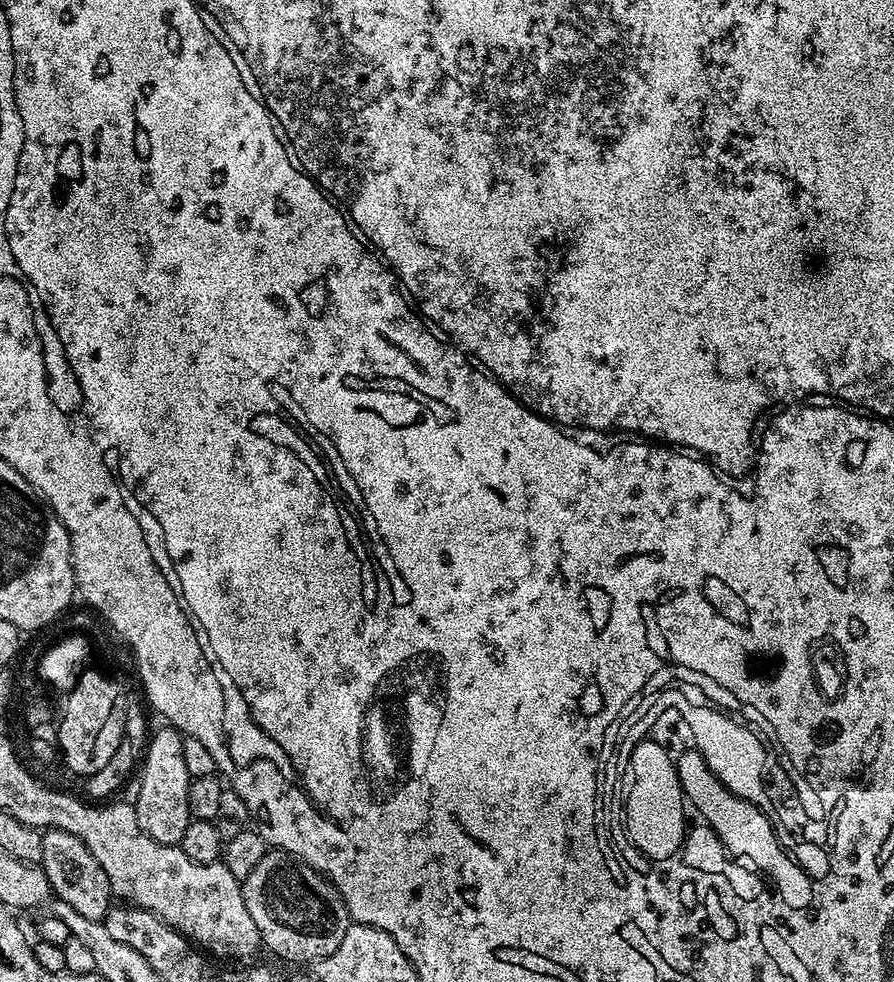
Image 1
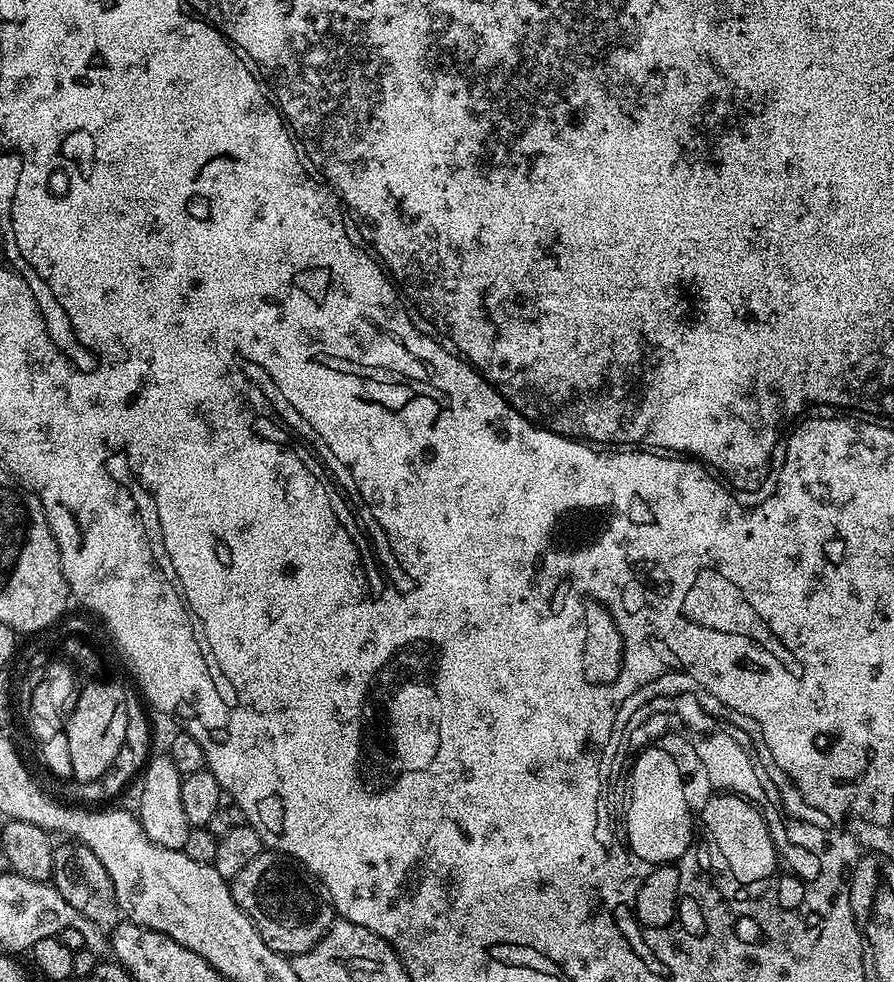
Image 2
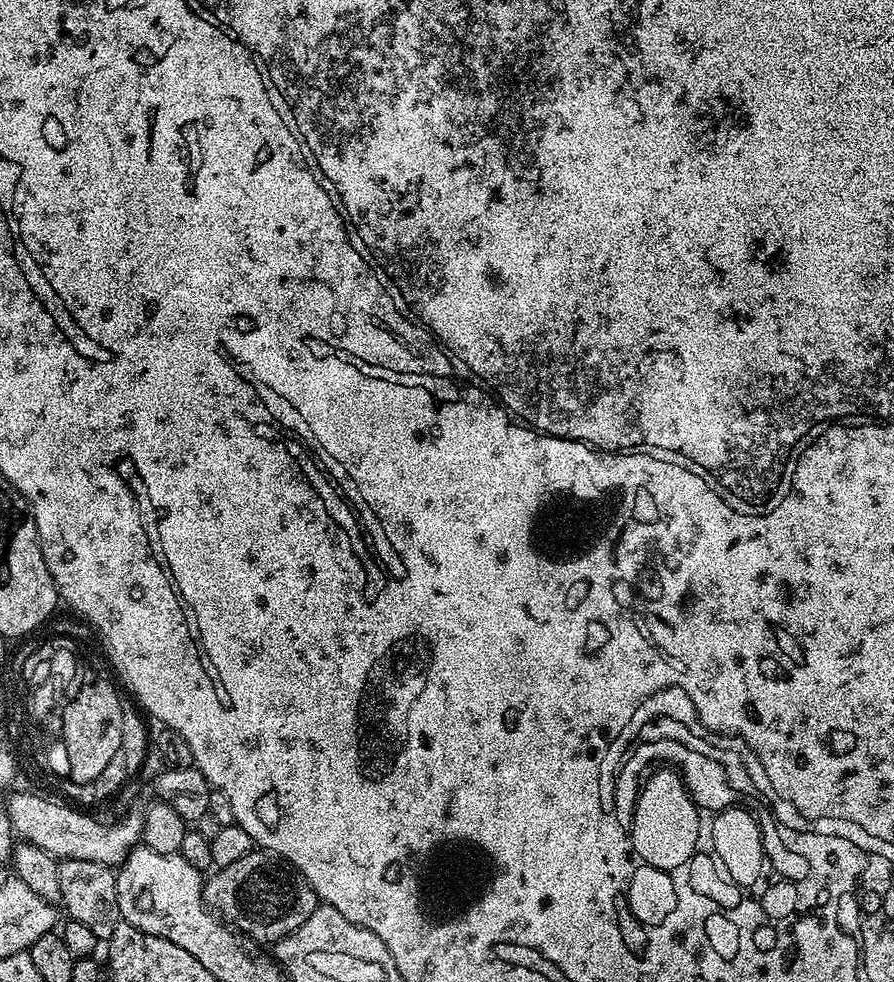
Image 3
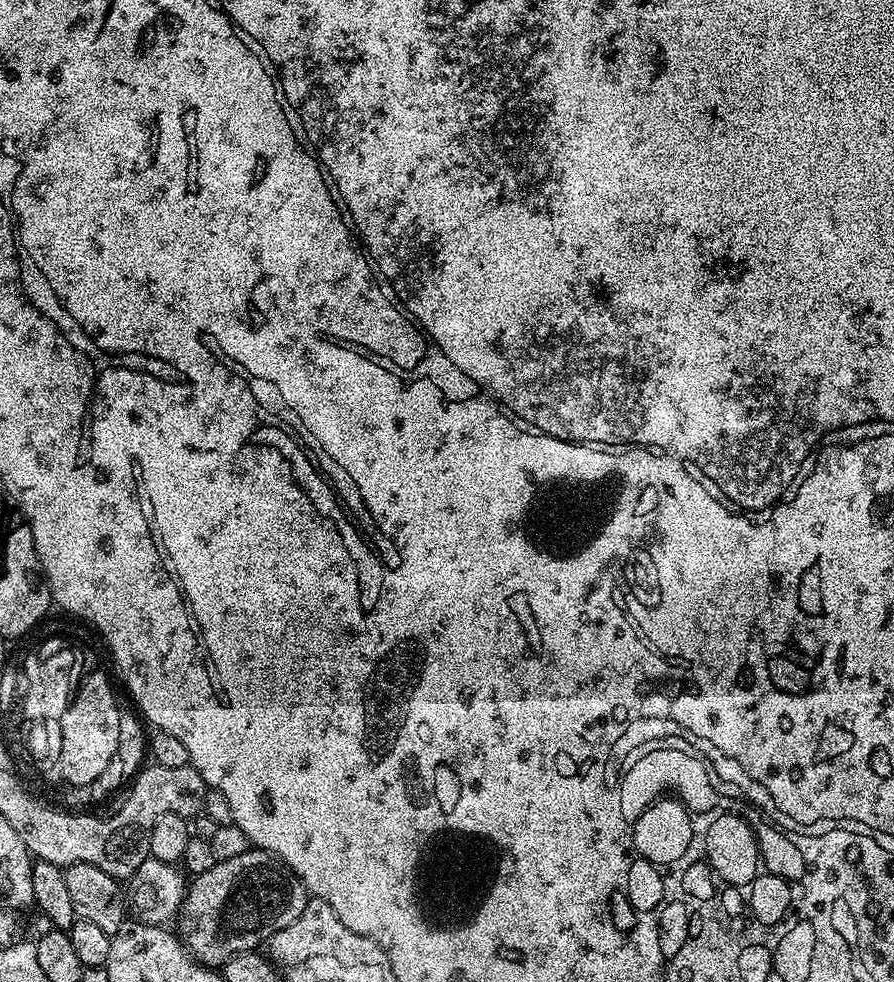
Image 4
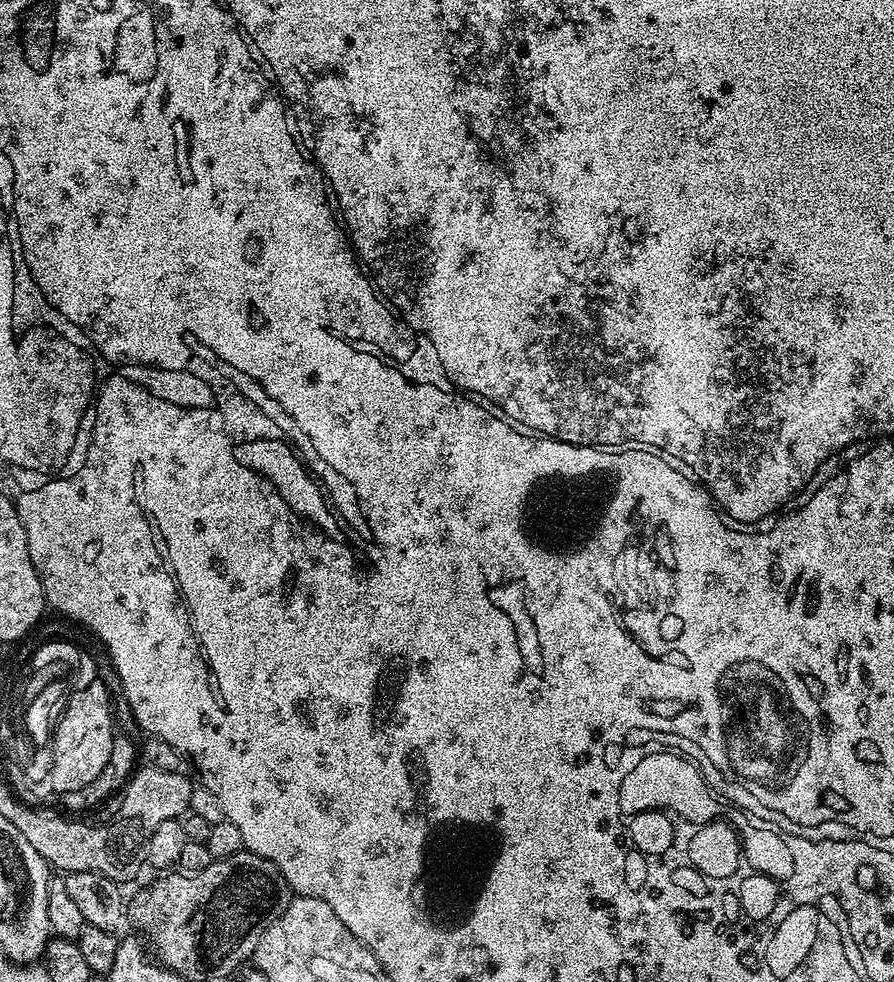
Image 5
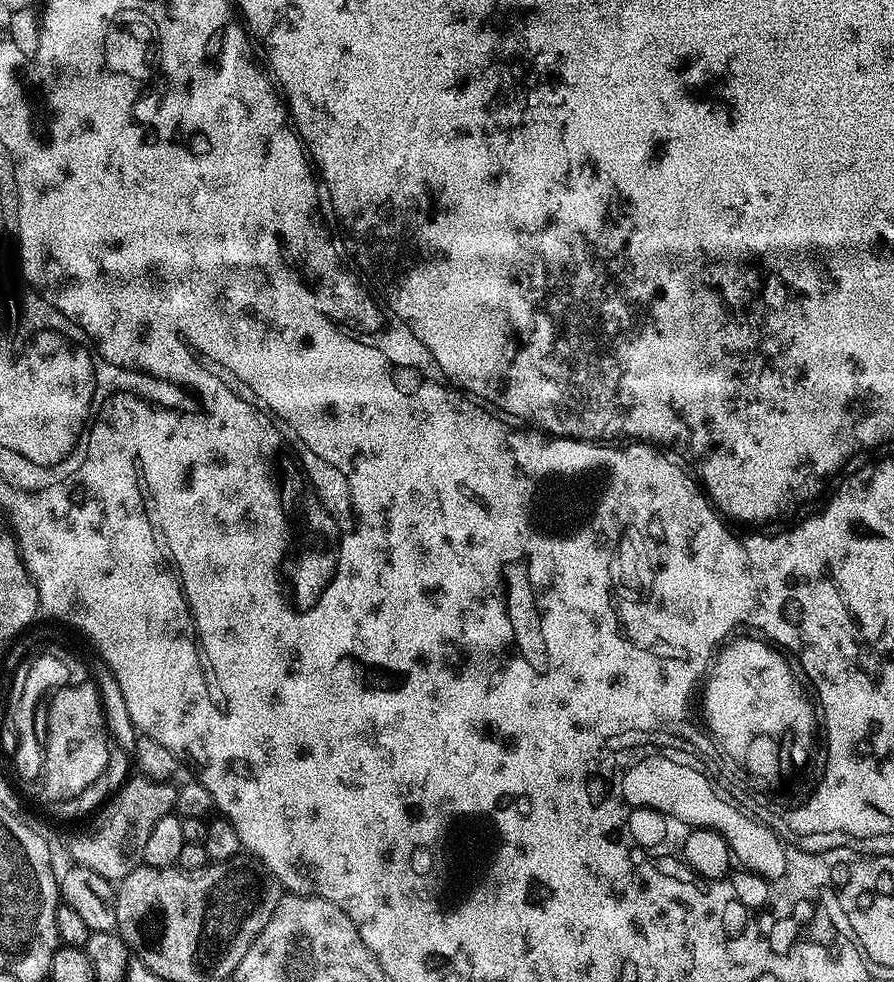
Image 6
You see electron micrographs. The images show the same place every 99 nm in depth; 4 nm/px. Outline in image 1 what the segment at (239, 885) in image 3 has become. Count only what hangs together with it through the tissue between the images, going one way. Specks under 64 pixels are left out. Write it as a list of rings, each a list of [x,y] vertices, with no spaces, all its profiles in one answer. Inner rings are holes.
[[[270,850],[254,866],[250,878],[242,881],[244,890],[244,901],[246,910],[250,910],[250,918],[254,918],[254,926],[258,926],[261,945],[269,948],[280,960],[289,960],[292,966],[308,966],[313,962],[321,960],[323,956],[334,954],[346,938],[346,930],[350,923],[348,907],[344,904],[340,893],[332,885],[331,880],[325,878],[321,873],[315,872],[309,864],[299,864],[296,857],[283,850]]]

